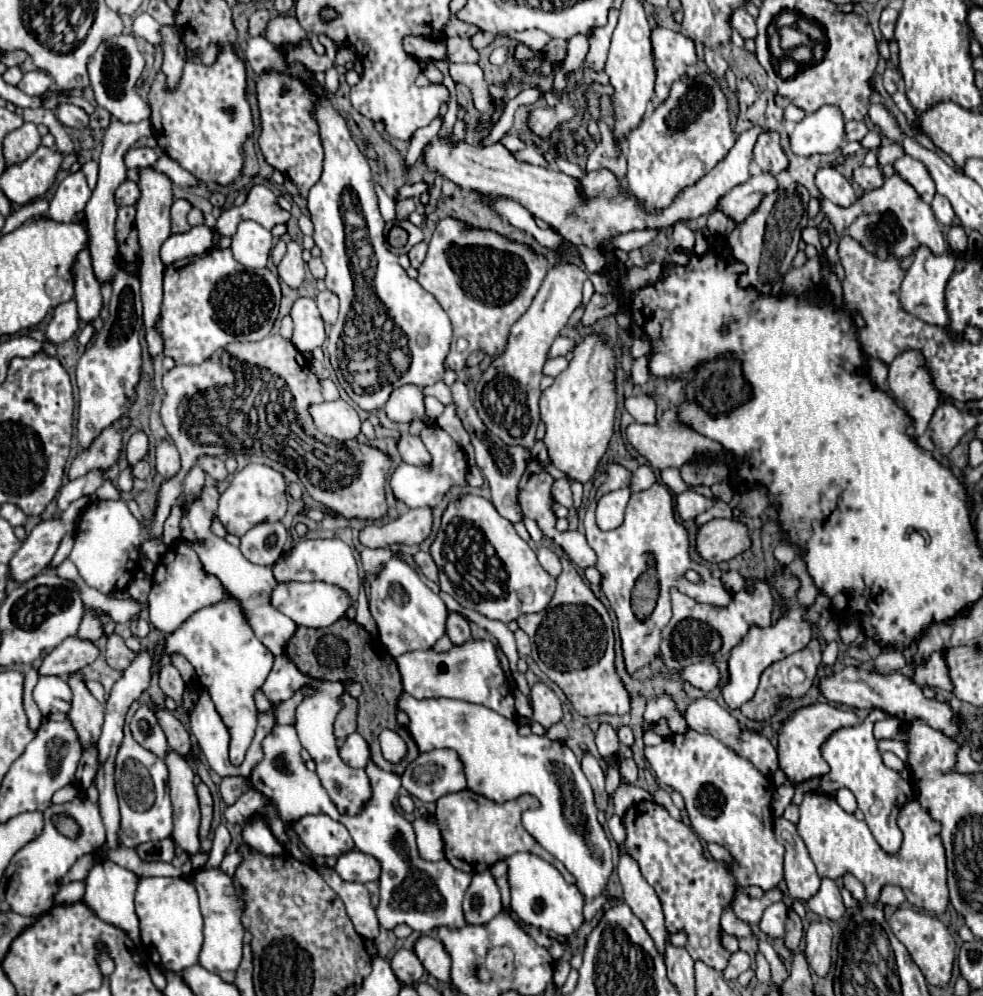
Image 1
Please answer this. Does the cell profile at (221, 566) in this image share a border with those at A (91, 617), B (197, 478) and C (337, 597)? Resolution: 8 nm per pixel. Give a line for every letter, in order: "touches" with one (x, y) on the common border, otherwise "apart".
A: apart
B: touches (196, 497)
C: touches (279, 609)

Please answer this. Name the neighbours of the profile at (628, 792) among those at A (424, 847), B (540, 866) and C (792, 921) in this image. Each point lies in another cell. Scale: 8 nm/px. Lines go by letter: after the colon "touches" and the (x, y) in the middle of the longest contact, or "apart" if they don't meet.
A: apart
B: apart
C: apart

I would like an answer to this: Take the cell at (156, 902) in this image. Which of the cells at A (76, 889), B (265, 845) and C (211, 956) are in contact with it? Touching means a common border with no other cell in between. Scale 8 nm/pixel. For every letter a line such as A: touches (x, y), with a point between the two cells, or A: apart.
A: apart
B: apart
C: touches (201, 915)

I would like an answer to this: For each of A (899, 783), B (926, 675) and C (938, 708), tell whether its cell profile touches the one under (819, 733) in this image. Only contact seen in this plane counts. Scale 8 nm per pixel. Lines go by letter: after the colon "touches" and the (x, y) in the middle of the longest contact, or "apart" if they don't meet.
A: touches (825, 741)
B: apart
C: touches (838, 704)

